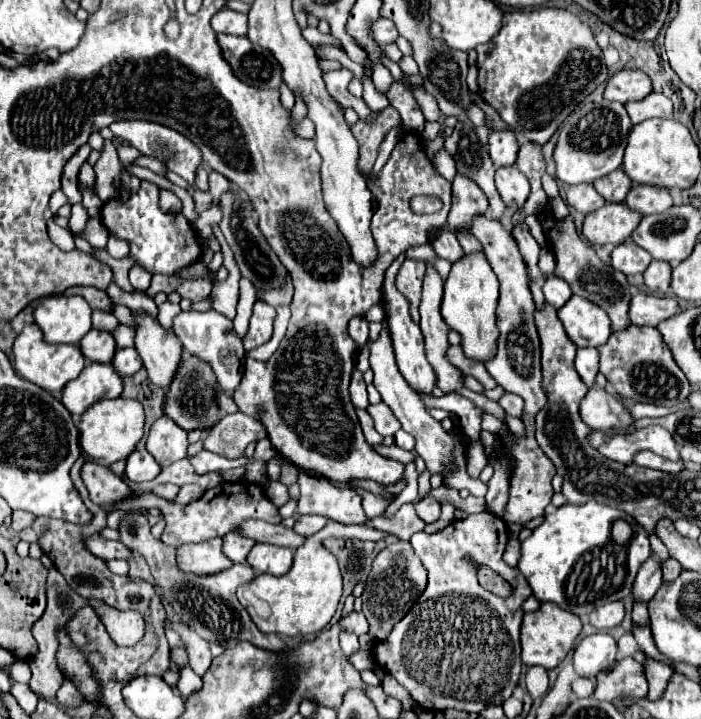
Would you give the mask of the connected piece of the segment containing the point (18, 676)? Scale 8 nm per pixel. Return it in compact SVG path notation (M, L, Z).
M15 662L15 664L11 666L11 676L13 676L17 682L29 682L29 678L31 678L29 664L27 664L27 662Z

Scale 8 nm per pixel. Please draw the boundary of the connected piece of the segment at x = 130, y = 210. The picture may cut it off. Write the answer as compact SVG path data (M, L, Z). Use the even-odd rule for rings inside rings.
M143 180L139 192L131 194L127 200L109 198L101 208L101 216L109 234L129 244L129 258L133 258L137 266L145 268L151 274L181 278L181 270L201 258L203 248L191 222L181 214L167 214L159 208L159 186L149 180Z

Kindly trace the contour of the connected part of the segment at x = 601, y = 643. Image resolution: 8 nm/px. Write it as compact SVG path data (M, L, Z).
M607 632L585 636L573 652L573 666L579 676L593 678L615 662L615 638Z

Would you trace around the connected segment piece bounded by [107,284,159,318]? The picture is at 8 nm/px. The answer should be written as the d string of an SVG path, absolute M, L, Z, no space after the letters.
M109 284L107 294L111 296L111 300L113 300L115 304L123 304L123 306L131 308L135 314L147 312L151 318L157 318L157 314L159 314L157 304L153 302L153 298L145 296L143 292L133 292L133 294L129 294L129 292L119 290L119 286L117 286L117 284Z

